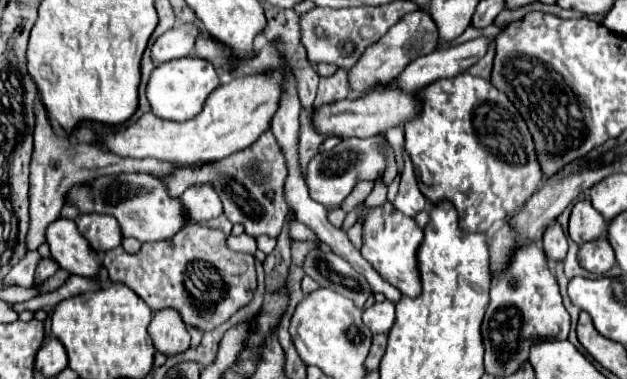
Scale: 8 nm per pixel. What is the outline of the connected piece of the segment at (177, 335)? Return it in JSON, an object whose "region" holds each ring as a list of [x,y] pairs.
{"region":[[[162,308],[154,312],[148,332],[156,350],[160,350],[166,356],[184,352],[190,346],[190,334],[186,330],[186,324],[180,312],[174,308]]]}

